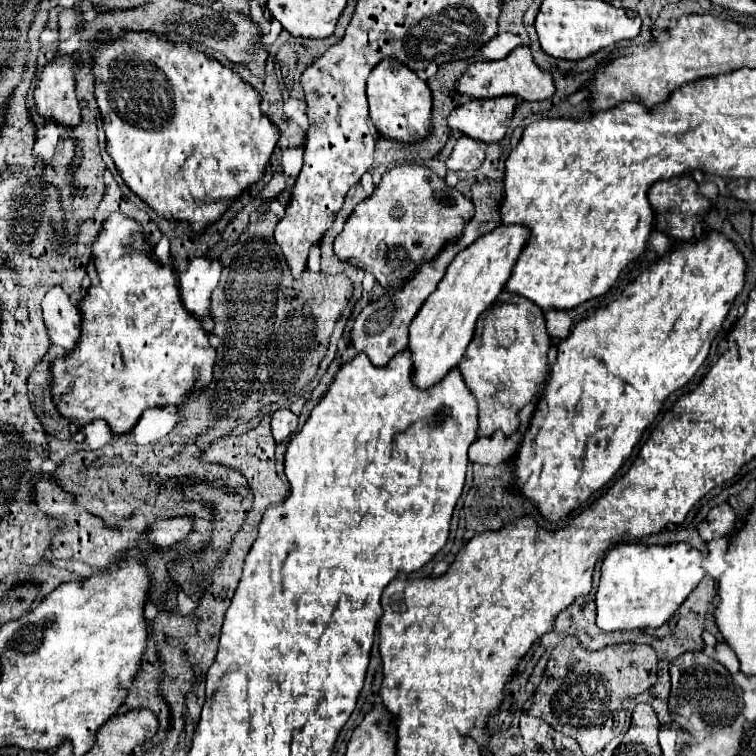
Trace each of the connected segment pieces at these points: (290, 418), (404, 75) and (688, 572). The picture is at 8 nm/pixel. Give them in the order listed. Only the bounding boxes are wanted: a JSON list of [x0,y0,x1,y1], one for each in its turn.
[[272,409,298,443],[368,59,432,143],[596,543,704,631]]

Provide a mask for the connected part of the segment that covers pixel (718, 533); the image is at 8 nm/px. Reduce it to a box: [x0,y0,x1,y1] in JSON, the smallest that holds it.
[698,503,736,541]

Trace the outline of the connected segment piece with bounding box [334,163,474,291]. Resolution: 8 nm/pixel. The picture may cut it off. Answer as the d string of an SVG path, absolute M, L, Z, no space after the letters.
M404 163L386 171L374 193L356 205L334 241L334 253L340 261L372 273L386 291L392 291L392 271L404 271L404 277L416 273L448 241L460 237L472 215L472 201L454 187L448 187L432 169Z

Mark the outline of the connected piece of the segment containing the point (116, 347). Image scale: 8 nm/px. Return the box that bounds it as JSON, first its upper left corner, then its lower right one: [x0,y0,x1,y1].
[50,213,216,433]

